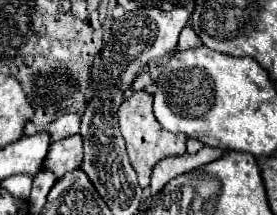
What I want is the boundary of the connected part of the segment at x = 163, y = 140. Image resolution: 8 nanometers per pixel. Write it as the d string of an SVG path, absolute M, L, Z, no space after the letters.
M143 89L135 91L119 107L119 125L121 125L121 135L125 139L125 145L127 145L127 153L129 153L131 165L133 165L137 177L139 177L139 185L141 187L149 185L151 171L161 159L187 153L187 145L185 145L187 143L187 135L175 135L175 133L163 131L163 127L159 127L159 121L155 119L155 115L151 111L151 93L145 93Z

